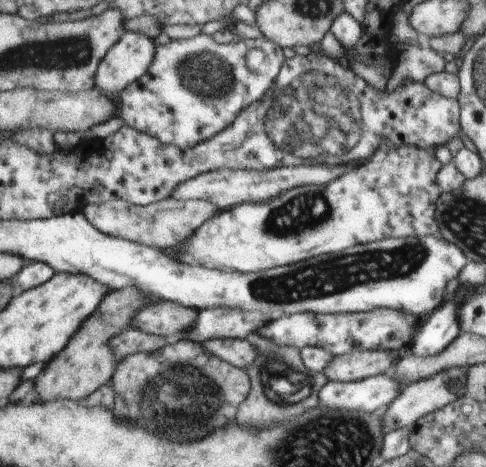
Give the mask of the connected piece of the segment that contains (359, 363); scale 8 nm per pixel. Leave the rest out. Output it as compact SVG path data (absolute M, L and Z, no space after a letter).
M354 350L345 355L333 356L322 373L328 381L359 381L392 372L397 359L398 355L388 351Z

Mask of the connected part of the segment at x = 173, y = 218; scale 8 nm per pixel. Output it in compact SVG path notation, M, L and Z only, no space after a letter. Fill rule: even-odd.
M170 196L149 205L135 205L124 199L114 199L107 203L88 204L81 213L106 236L166 250L194 235L196 230L216 214L217 209L215 204L204 199L176 200Z

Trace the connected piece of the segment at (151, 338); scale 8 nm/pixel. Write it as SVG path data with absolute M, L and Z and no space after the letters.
M128 328L126 332L113 337L110 344L117 362L120 362L128 355L136 356L139 353L158 352L162 347L166 347L166 340L160 335Z

